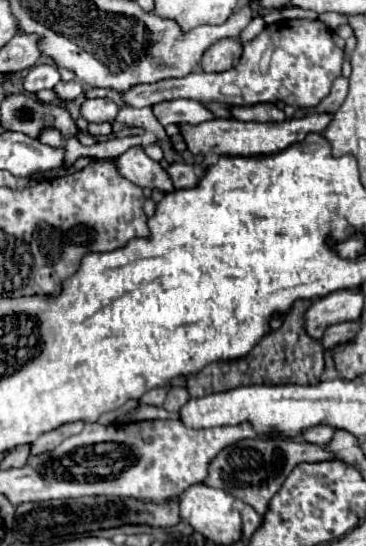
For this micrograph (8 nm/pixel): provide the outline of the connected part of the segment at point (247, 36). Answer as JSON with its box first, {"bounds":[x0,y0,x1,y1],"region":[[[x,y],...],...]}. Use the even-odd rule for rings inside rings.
{"bounds":[239,16,267,44],"region":[[[255,16],[255,18],[249,22],[249,26],[239,34],[239,42],[241,42],[241,44],[251,42],[253,38],[257,38],[257,36],[261,34],[261,30],[263,30],[265,26],[267,26],[267,24],[265,24],[265,20],[263,20],[263,18],[259,18],[259,16]]]}

